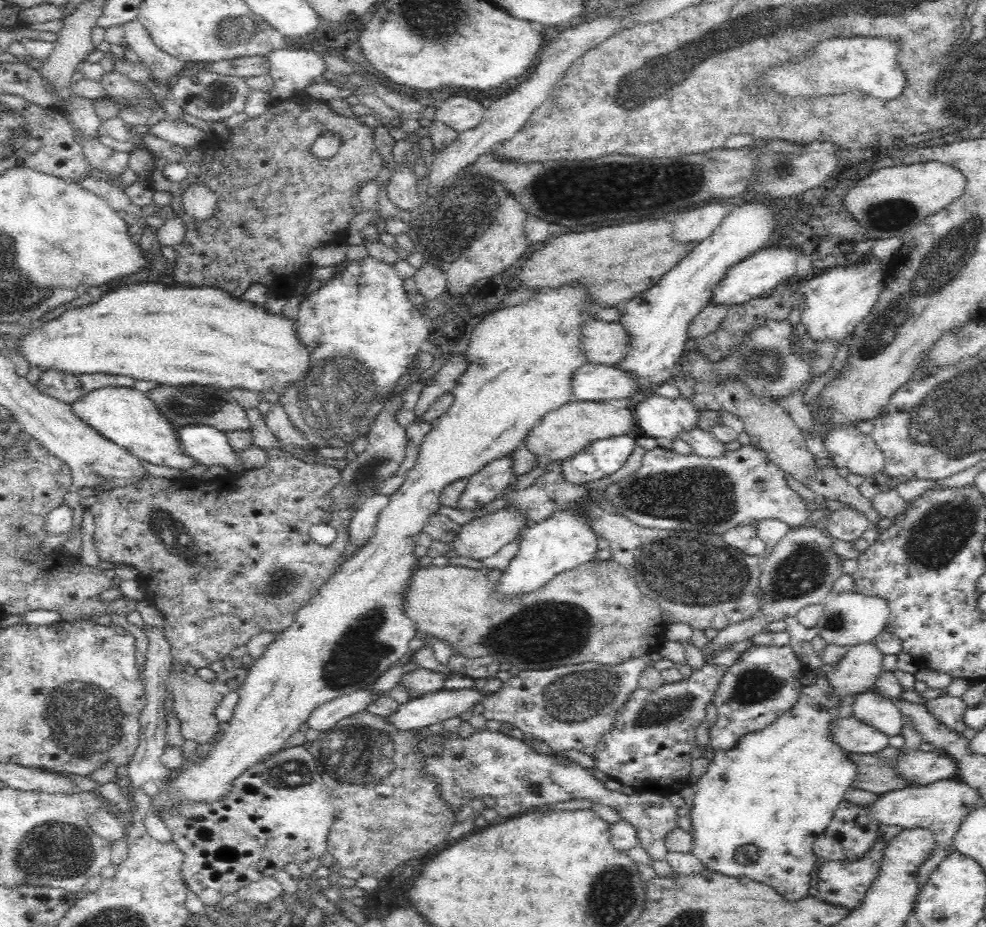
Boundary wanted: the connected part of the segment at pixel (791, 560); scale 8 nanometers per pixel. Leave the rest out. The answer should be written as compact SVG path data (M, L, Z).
M815 527L790 528L776 543L766 562L761 563L759 590L761 590L762 614L760 619L750 618L721 628L714 640L708 641L702 648L705 658L725 651L728 646L751 638L761 630L761 626L781 620L784 615L796 616L806 605L825 602L832 594L835 581L841 576L838 562L842 558L830 552L831 538L824 530Z

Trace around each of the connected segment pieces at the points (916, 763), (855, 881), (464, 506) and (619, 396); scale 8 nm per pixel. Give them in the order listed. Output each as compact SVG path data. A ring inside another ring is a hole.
M906 746L899 748L891 772L908 788L930 786L938 780L951 780L957 764L951 756L938 750L924 752Z
M880 826L878 827L877 840L874 846L864 858L854 860L854 862L839 862L834 860L830 862L822 862L818 870L818 879L815 880L820 896L827 904L834 907L843 907L846 910L852 910L856 904L860 904L860 900L864 900L866 889L872 884L875 876L879 871L879 860L881 859L881 850L883 846L900 830L904 829L898 826Z
M510 456L495 459L469 477L464 492L456 500L456 510L472 511L490 504L513 479Z
M584 363L571 374L572 400L588 402L602 401L624 404L624 399L635 396L635 382L625 374L615 370L613 365Z

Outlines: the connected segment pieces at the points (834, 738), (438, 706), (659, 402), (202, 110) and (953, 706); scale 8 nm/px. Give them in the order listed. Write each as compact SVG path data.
M853 717L830 720L827 737L845 752L873 753L889 746L882 731Z
M442 688L410 699L406 704L400 705L394 714L385 716L384 719L397 732L418 730L418 728L429 727L431 724L442 723L449 718L460 716L478 701L482 701L486 695L488 694L474 688L472 690Z
M652 394L637 404L634 416L645 436L669 442L678 439L682 430L696 428L698 411L683 396L670 399Z
M200 72L194 76L181 76L170 90L170 99L186 114L209 122L224 122L224 119L244 112L244 100L246 100L249 88L244 78L238 76Z
M942 694L925 701L924 705L936 723L943 724L950 732L962 733L966 729L961 719L966 705L960 697Z

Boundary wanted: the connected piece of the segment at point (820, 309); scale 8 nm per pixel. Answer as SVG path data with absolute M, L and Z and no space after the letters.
M878 258L868 260L857 266L834 267L821 272L808 280L800 282L800 291L804 293L805 307L800 313L800 322L806 336L813 344L835 344L837 351L844 340L848 340L856 327L870 312L879 292L883 289L886 265Z

